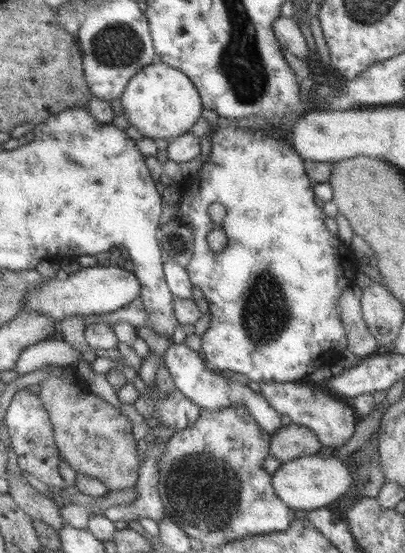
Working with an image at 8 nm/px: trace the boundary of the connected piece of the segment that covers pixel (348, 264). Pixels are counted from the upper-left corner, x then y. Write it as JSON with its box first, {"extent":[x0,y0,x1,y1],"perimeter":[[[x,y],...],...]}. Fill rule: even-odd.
{"extent":[178,128,357,384],"perimeter":[[[219,128],[212,133],[212,149],[210,151],[210,159],[206,161],[194,175],[194,183],[198,185],[198,193],[190,191],[179,192],[180,212],[178,214],[178,221],[188,227],[193,235],[193,252],[190,261],[185,265],[186,273],[188,274],[190,283],[193,286],[198,286],[208,306],[208,313],[210,320],[208,327],[201,336],[201,350],[200,355],[208,369],[228,370],[233,373],[241,373],[249,381],[254,381],[257,384],[260,382],[274,382],[286,383],[296,382],[304,375],[308,375],[311,371],[320,368],[324,355],[326,353],[338,353],[347,347],[346,330],[342,320],[340,319],[339,309],[337,308],[337,297],[343,293],[347,287],[350,287],[355,279],[357,271],[356,263],[353,263],[354,256],[351,248],[343,246],[341,240],[336,234],[330,233],[326,229],[324,215],[322,209],[314,203],[315,195],[313,194],[313,187],[310,186],[308,177],[306,177],[305,169],[303,167],[303,160],[293,151],[289,143],[280,141],[278,137],[274,137],[272,131],[251,130],[246,128]],[[218,202],[225,207],[225,216],[219,227],[224,231],[227,237],[227,244],[222,251],[214,253],[208,247],[206,241],[206,234],[210,233],[215,228],[210,217],[208,216],[208,205],[210,203]]]}

